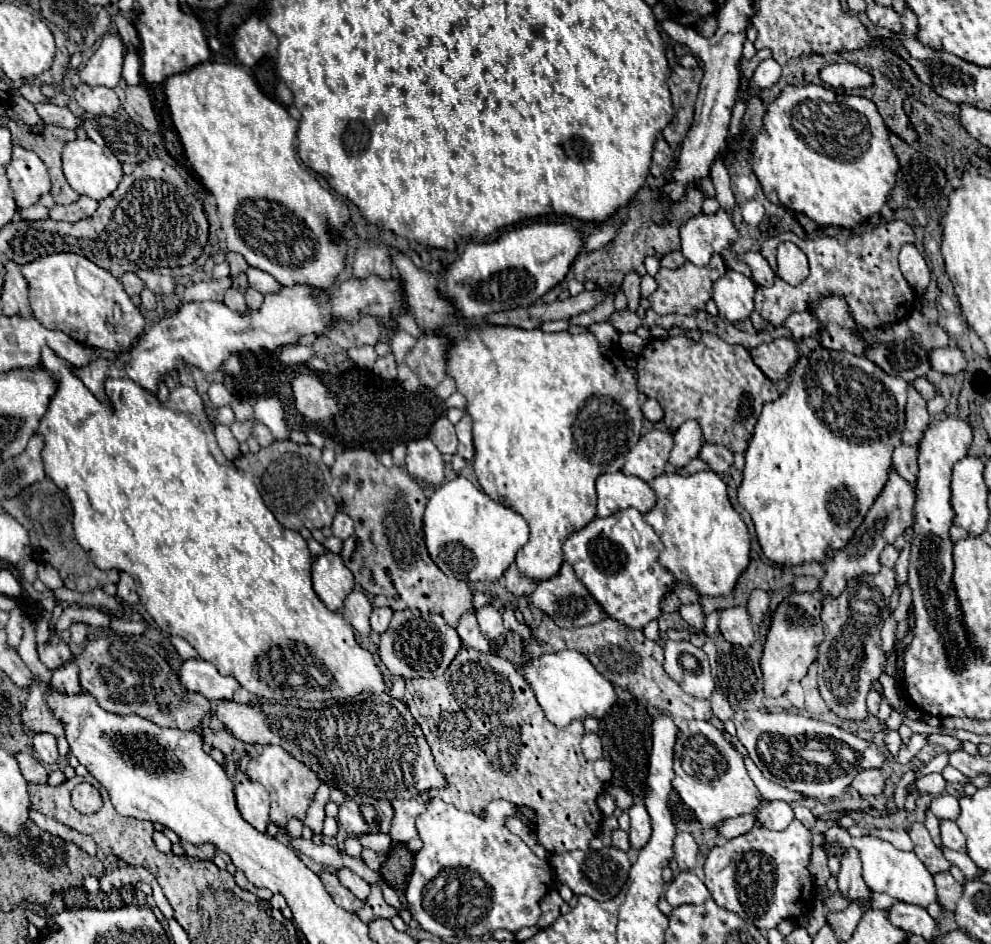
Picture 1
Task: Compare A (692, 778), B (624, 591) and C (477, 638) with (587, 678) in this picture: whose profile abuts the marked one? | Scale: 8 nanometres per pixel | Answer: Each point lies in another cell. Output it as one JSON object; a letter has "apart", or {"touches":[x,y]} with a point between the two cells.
{"A":"apart","B":"apart","C":"apart"}

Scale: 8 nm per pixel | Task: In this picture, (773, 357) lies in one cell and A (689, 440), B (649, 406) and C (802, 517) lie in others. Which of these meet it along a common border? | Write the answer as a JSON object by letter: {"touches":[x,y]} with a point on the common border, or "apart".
{"A":"apart","B":"apart","C":{"touches":[793,367]}}

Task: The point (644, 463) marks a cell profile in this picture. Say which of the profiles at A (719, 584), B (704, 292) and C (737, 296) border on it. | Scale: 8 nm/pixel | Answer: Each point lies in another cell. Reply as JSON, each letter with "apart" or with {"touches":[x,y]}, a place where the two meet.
{"A":{"touches":[658,476]},"B":"apart","C":"apart"}

